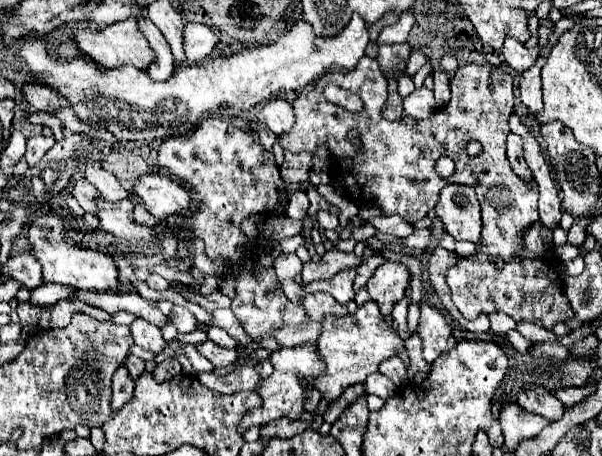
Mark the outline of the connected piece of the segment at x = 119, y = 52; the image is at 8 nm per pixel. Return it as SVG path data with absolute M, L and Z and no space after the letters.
M131 17L131 21L119 21L115 25L109 25L103 31L81 29L77 33L77 45L83 53L87 53L91 59L95 59L105 69L113 69L113 67L121 67L121 65L133 65L137 69L147 69L149 63L153 63L153 59L155 59L153 49L149 47L145 35L137 27L137 19L133 19L133 17Z

